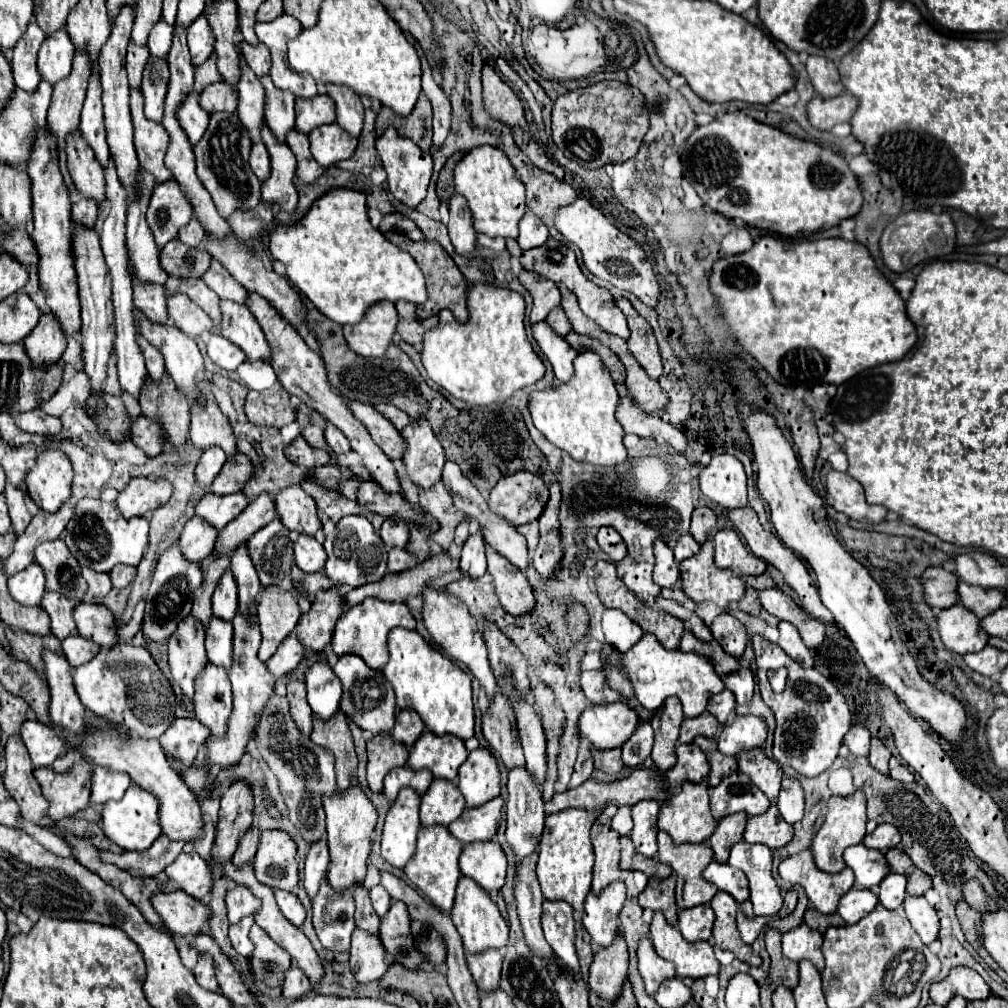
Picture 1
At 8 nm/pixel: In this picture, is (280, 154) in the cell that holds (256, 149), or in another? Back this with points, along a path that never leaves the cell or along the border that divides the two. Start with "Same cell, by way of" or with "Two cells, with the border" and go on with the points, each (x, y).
Two cells, with the border (261, 141), (263, 141), (263, 144), (265, 144), (269, 151), (271, 165), (269, 178), (261, 183)

